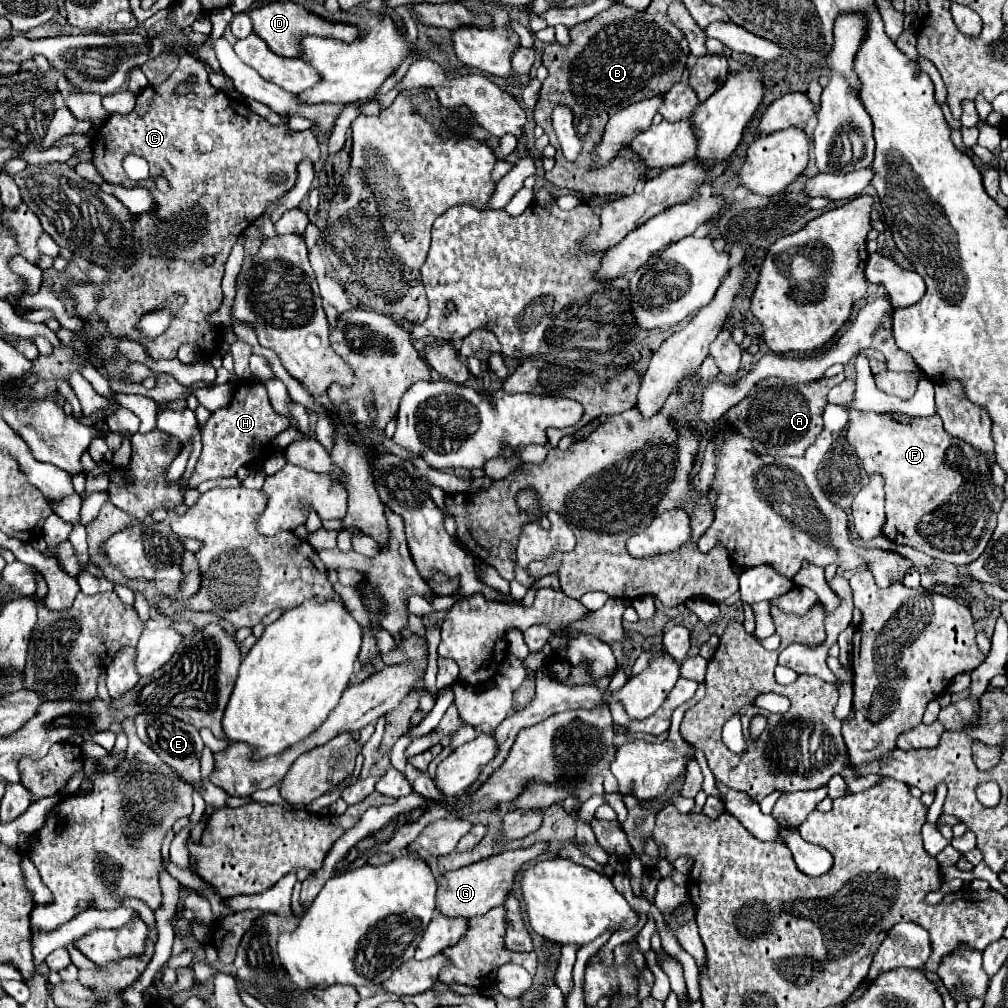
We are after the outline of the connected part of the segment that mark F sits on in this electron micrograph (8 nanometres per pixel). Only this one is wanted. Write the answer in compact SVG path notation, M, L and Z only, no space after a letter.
M851 409L847 437L857 449L865 471L883 477L883 535L889 541L909 545L957 567L975 561L983 553L1005 499L1003 489L991 485L985 457L957 437L943 433L943 423L937 415L913 419L897 413Z

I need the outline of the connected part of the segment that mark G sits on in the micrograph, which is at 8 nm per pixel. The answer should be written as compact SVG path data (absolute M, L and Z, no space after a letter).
M535 843L525 849L491 855L487 859L481 859L477 863L471 863L467 867L455 869L455 871L445 871L437 879L437 911L445 917L467 917L469 919L475 915L483 915L489 909L501 905L503 897L507 897L507 893L513 887L519 867L523 863L539 857L541 853L545 853L545 849L547 849L545 843Z

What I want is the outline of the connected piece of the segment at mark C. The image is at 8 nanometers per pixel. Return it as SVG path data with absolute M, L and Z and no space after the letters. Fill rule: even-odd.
M183 55L179 61L179 67L175 69L175 73L161 85L147 85L139 95L137 95L137 103L135 109L127 115L109 115L105 119L105 123L99 127L95 139L93 139L93 165L101 171L101 175L105 177L107 183L113 185L122 185L124 187L135 187L139 183L129 181L123 173L121 161L125 155L135 153L141 155L143 159L147 159L149 167L151 167L151 193L159 191L155 187L155 177L165 177L169 181L169 191L163 193L161 197L161 205L157 205L155 199L155 209L149 213L143 213L135 219L135 253L133 259L135 263L131 267L123 267L123 269L115 269L109 275L107 283L101 285L71 285L69 293L75 301L75 309L79 315L83 315L81 319L89 325L87 333L79 335L85 343L93 343L95 353L99 355L99 359L105 359L107 355L115 355L117 351L117 335L127 335L133 341L139 341L141 345L147 347L147 353L159 361L159 359L175 359L177 357L177 349L183 343L193 343L199 351L213 353L217 349L219 343L219 333L215 327L211 327L205 317L209 313L213 313L215 309L219 309L221 301L223 301L223 293L221 293L221 279L223 279L223 271L225 271L225 261L229 257L231 247L235 245L237 237L243 233L243 229L247 229L251 225L251 221L255 217L259 217L261 213L265 213L267 205L279 197L283 197L295 183L297 179L297 165L303 159L319 159L319 145L317 145L317 137L313 129L307 131L291 131L287 123L283 125L271 125L267 119L263 119L261 115L253 113L245 103L239 103L235 99L231 99L229 95L225 95L223 91L209 85L207 81L207 69L205 65L191 57L191 55ZM189 77L195 77L193 85L187 95L179 95L175 91L175 87L180 83L185 83ZM271 173L287 173L287 181L281 185L271 185L267 181L267 177ZM203 257L215 257L215 265L203 265L201 259ZM195 259L195 267L187 265L187 261ZM147 295L157 295L153 299L167 299L165 295L185 295L187 297L187 305L171 309L173 311L173 319L169 323L169 327L157 337L157 339L147 339L139 329L139 319L143 313L153 311L155 305L147 303Z

